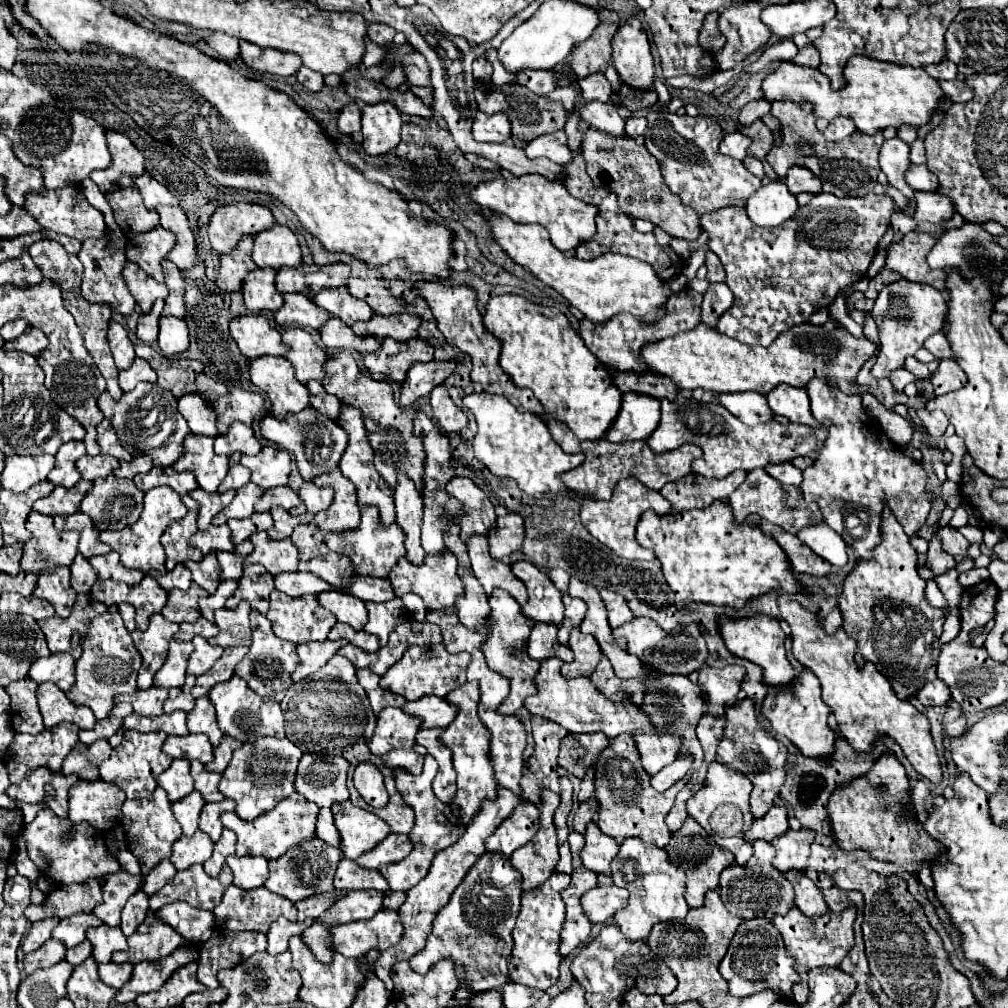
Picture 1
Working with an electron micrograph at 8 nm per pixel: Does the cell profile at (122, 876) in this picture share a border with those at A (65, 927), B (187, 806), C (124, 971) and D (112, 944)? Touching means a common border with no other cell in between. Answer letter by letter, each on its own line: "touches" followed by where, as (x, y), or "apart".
A: touches (98, 917)
B: apart
C: apart
D: touches (110, 926)

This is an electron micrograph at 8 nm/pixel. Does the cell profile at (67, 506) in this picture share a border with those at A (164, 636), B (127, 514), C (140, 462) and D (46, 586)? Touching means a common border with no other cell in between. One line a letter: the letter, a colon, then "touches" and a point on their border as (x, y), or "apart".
A: apart
B: touches (85, 496)
C: apart
D: apart

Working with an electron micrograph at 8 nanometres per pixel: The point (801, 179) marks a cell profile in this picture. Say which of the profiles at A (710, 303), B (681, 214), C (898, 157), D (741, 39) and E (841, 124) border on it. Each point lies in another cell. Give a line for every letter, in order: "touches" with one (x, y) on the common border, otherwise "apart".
A: apart
B: apart
C: apart
D: apart
E: apart

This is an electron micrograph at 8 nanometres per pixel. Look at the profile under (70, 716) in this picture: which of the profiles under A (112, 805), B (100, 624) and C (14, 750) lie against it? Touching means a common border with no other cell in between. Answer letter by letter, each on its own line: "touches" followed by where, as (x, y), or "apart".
A: apart
B: touches (81, 704)
C: touches (64, 722)

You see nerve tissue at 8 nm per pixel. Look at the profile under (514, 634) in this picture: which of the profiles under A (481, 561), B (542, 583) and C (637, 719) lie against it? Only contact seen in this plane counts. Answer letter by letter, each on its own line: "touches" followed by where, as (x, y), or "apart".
A: touches (507, 592)
B: touches (524, 616)
C: touches (534, 683)

